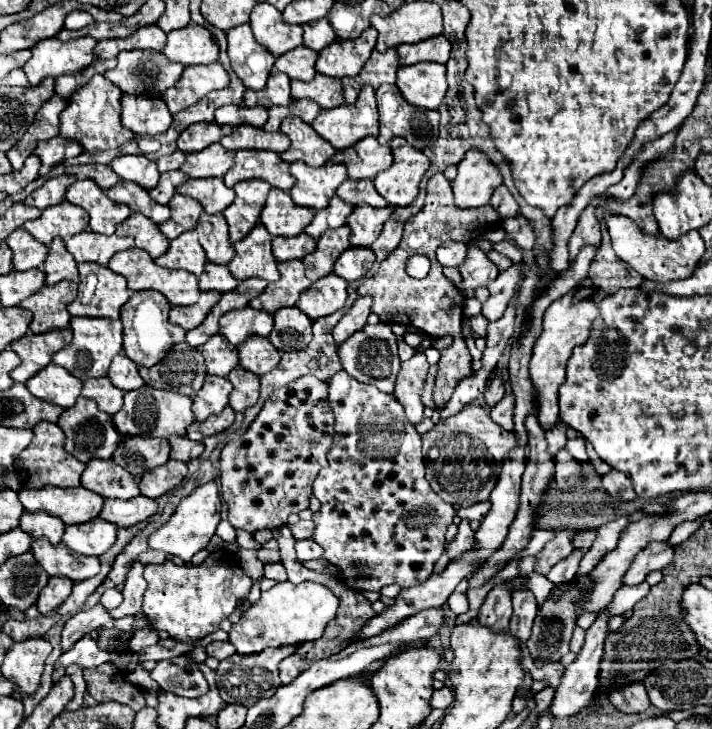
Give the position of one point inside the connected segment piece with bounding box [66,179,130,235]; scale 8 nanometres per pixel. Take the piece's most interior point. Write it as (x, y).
(105, 214)

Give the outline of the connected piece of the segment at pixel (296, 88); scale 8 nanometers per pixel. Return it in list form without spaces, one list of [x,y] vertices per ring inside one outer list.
[[[316,75],[314,81],[292,81],[292,97],[302,99],[308,97],[316,101],[322,109],[332,109],[344,103],[342,97],[342,83],[340,79],[326,77],[326,75]]]

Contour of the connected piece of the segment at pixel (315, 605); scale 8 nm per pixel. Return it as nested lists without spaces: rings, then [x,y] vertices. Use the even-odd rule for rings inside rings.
[[[276,583],[272,589],[262,593],[260,601],[248,609],[242,619],[232,625],[230,643],[240,655],[260,653],[266,647],[280,645],[300,645],[306,641],[316,641],[322,637],[326,625],[332,621],[338,609],[338,597],[318,583]]]

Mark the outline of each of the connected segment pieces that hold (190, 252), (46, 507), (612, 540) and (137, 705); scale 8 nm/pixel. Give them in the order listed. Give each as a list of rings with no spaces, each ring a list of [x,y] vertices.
[[[192,229],[170,241],[168,251],[154,259],[154,263],[168,269],[184,269],[198,277],[206,265],[206,253],[198,243],[198,233]]]
[[[84,487],[24,489],[18,491],[18,497],[26,511],[48,511],[60,517],[66,525],[76,525],[76,523],[86,523],[96,519],[104,505],[104,497]]]
[[[622,516],[598,528],[592,547],[580,561],[577,575],[590,573],[606,553],[616,548],[620,533],[628,523],[628,517]]]
[[[104,663],[96,669],[86,669],[84,679],[88,683],[88,693],[96,703],[116,701],[140,711],[144,707],[142,689],[124,681],[124,673],[114,663]]]

